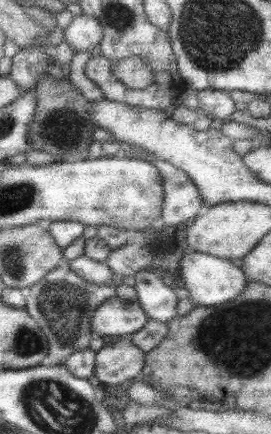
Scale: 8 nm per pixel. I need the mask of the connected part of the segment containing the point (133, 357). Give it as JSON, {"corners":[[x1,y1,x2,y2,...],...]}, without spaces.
{"corners":[[130,335,114,338,95,353,93,375,101,386,128,384,140,377,145,353,134,346]]}

